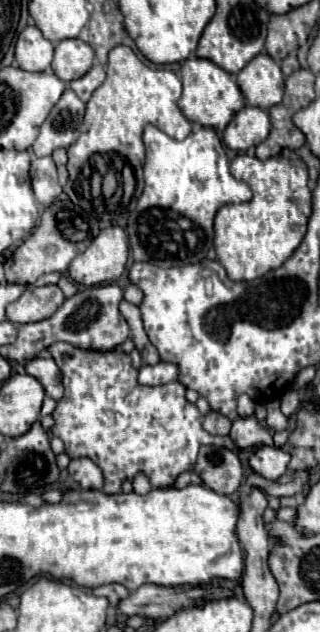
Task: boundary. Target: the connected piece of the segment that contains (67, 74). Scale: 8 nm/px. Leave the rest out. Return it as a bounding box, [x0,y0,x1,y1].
[53,39,95,81]

